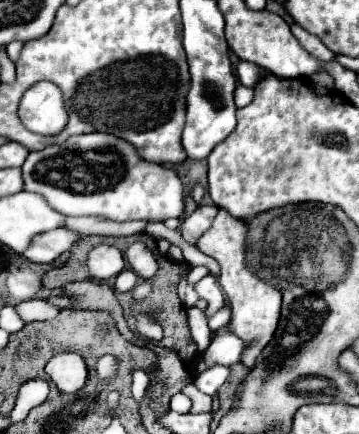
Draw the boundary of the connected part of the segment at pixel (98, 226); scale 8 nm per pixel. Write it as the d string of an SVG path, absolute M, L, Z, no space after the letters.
M66 218L66 228L82 230L84 234L106 236L129 236L140 234L148 224L150 224L148 220L110 222L110 220L98 220L98 218Z

